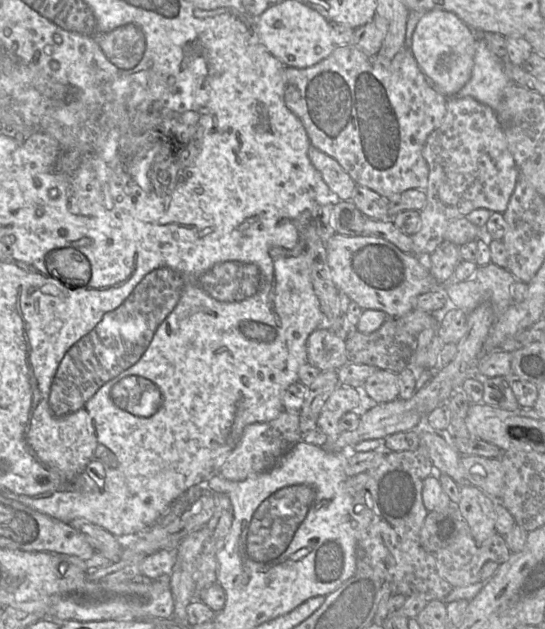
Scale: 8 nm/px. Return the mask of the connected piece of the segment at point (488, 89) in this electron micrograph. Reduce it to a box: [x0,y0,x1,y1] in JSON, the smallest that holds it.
[454,33,511,112]

